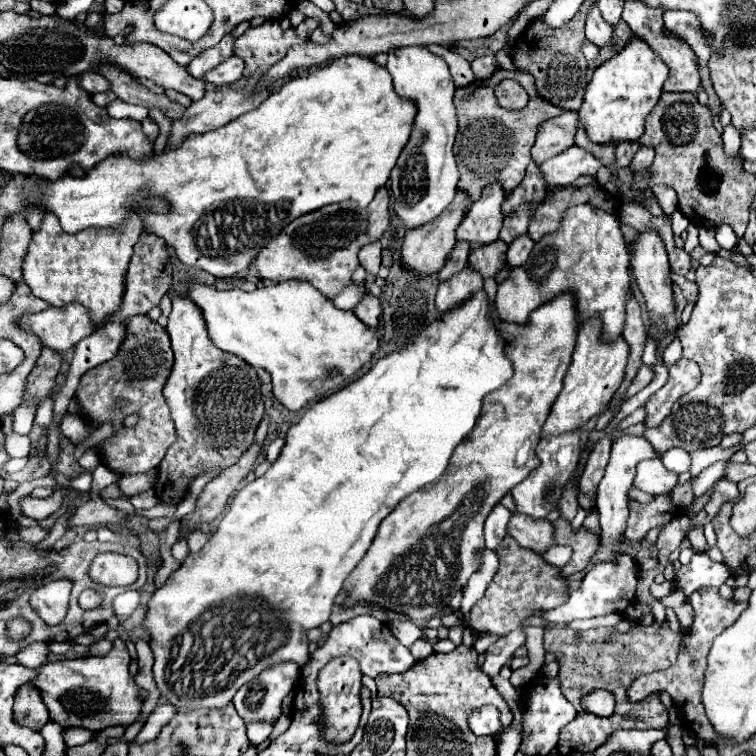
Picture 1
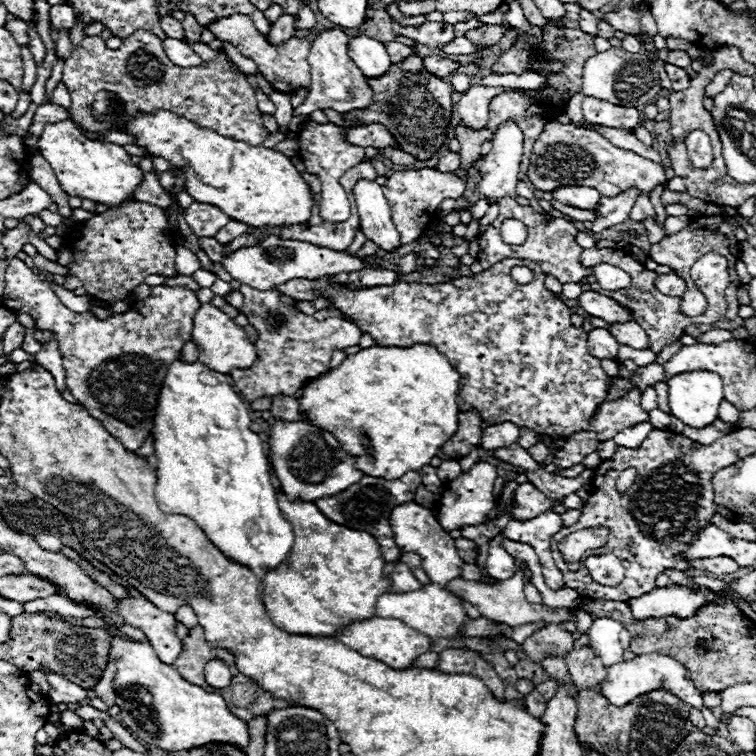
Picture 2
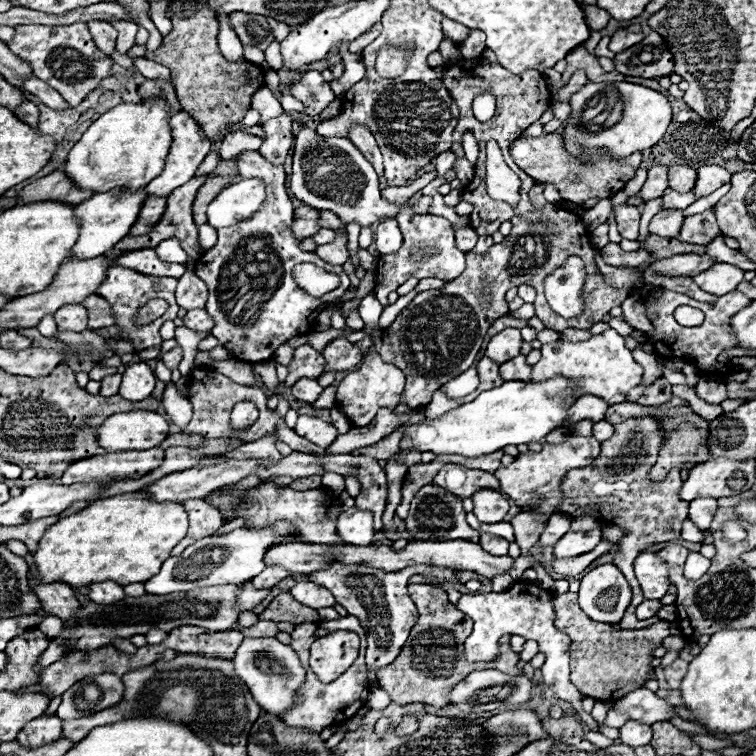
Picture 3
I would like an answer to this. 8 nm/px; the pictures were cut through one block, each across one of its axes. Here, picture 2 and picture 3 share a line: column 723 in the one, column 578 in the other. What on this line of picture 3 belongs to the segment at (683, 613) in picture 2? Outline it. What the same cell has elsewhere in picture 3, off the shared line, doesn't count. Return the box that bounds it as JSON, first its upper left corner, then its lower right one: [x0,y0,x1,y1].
[580,564,632,622]

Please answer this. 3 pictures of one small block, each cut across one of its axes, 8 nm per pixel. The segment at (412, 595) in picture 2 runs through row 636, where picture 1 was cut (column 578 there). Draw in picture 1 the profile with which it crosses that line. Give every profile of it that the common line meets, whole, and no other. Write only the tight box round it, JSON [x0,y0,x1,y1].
[512,430,580,518]

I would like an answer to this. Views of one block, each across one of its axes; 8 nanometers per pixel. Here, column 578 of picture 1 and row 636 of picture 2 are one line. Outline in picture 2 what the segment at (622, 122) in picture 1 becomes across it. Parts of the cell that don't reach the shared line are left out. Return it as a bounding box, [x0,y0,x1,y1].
[110,636,248,750]

